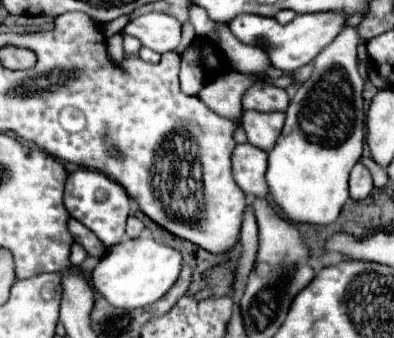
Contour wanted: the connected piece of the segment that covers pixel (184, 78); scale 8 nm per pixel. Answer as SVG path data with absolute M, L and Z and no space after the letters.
M199 37L191 41L191 45L181 53L181 91L187 95L197 95L203 85L207 83L207 75L201 69L201 51L199 51Z

